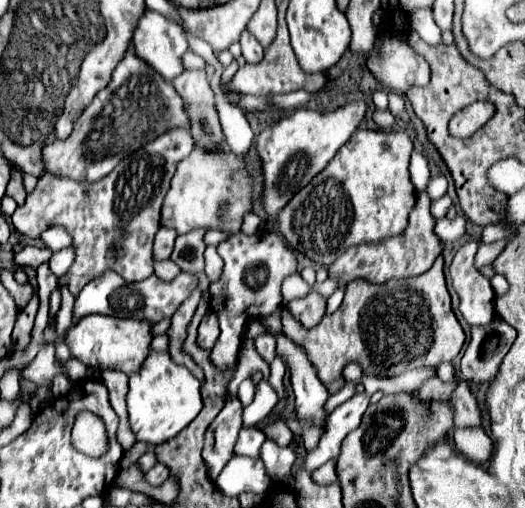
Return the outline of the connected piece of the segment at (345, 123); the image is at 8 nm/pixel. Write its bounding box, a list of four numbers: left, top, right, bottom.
[257,101,367,217]

